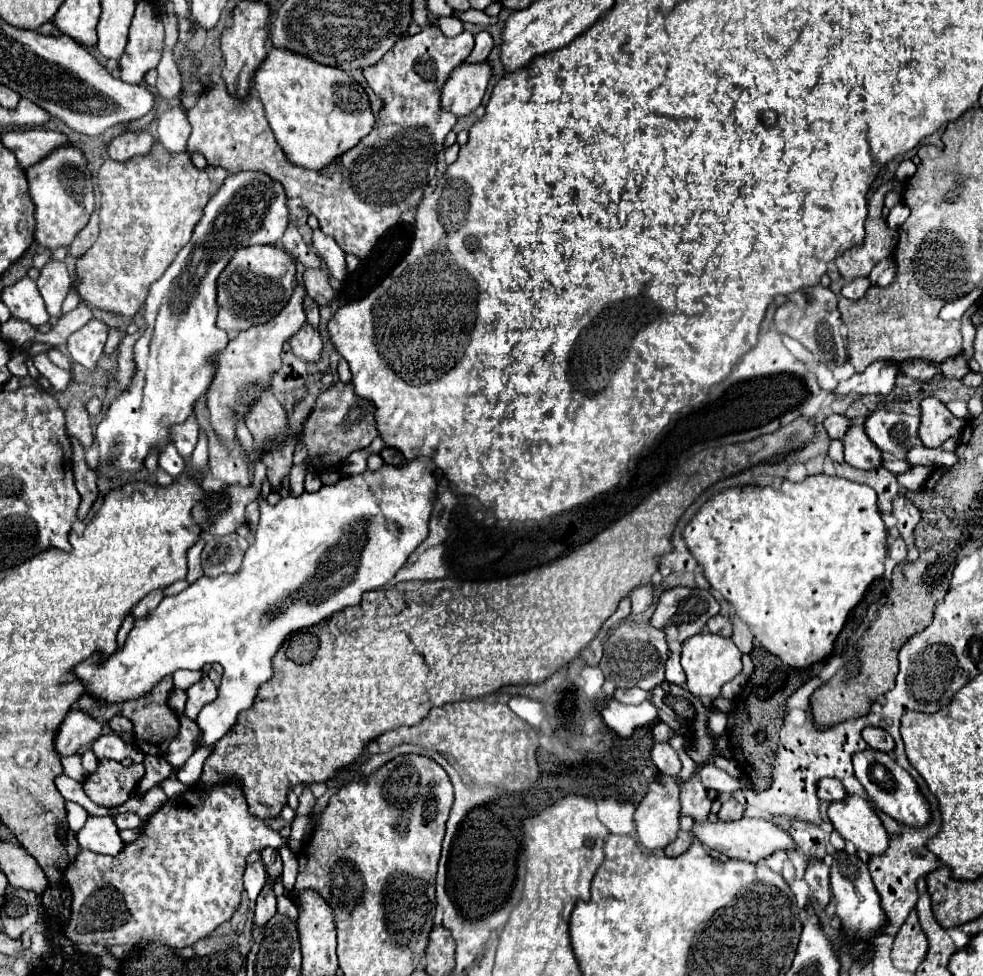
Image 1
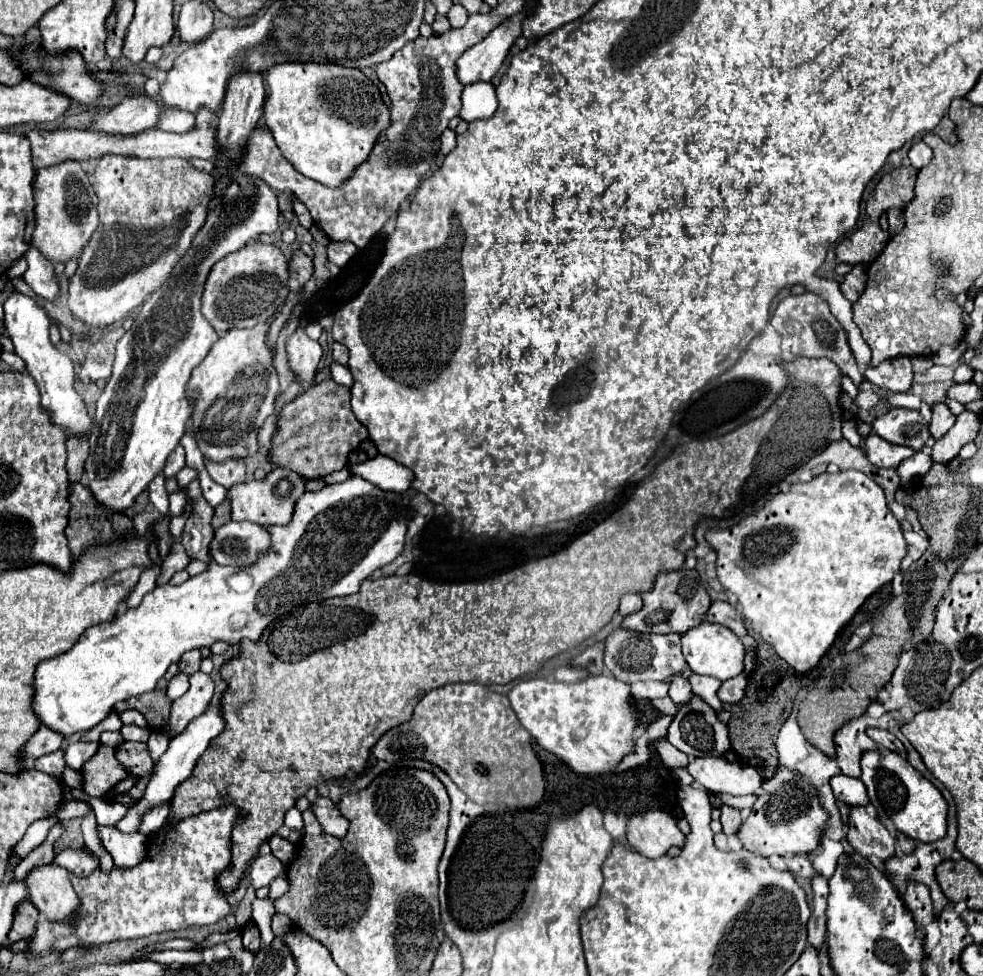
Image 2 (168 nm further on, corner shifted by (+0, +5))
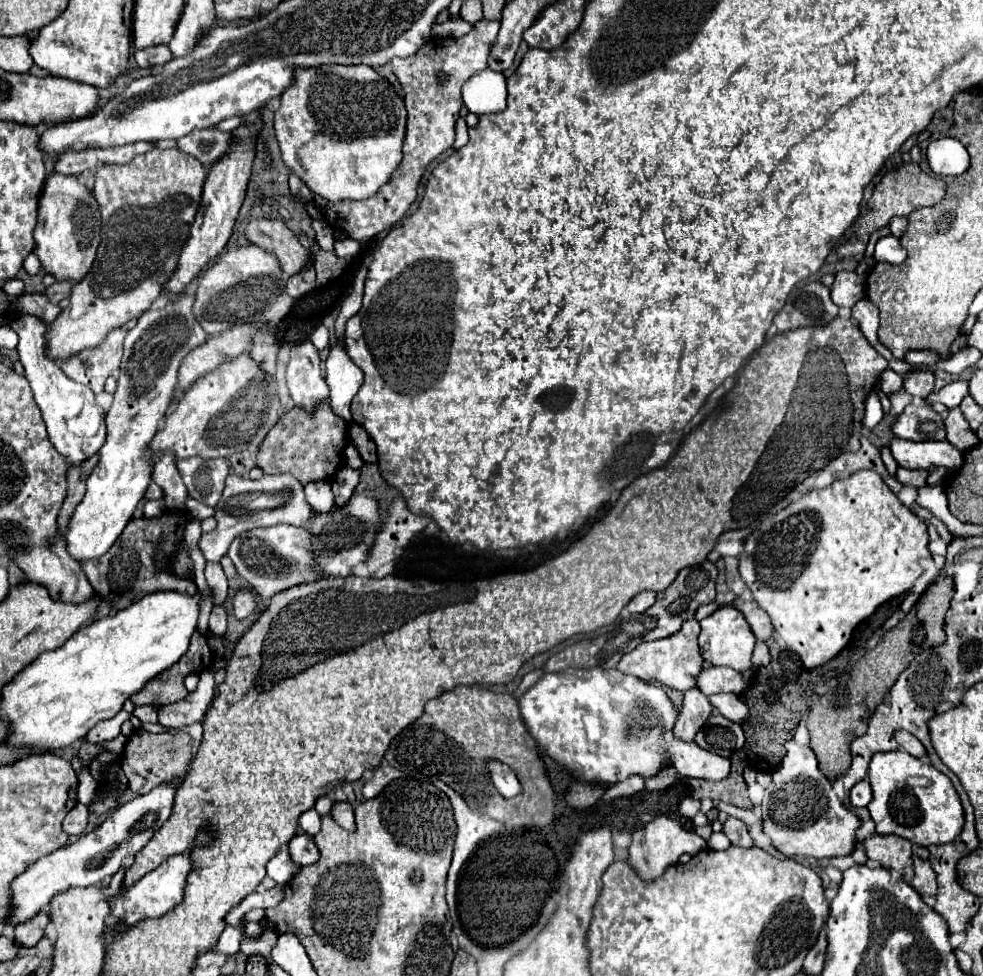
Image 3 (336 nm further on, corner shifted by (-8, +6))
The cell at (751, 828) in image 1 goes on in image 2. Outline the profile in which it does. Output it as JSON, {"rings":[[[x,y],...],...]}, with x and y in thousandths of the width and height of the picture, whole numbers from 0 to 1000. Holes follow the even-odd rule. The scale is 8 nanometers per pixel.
{"rings":[[[790,786],[786,796],[778,798],[780,810],[774,813],[764,829],[760,841],[756,841],[750,858],[756,868],[768,876],[801,876],[801,874],[825,874],[831,870],[837,858],[837,849],[843,841],[843,833],[837,829],[833,813],[813,792],[799,786]]]}

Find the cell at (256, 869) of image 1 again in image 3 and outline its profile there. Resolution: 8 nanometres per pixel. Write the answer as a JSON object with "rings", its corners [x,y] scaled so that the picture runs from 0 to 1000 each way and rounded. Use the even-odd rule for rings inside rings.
{"rings":[[[288,867],[284,871],[284,875],[280,879],[276,879],[274,885],[272,885],[272,898],[278,900],[286,908],[290,908],[302,893],[304,893],[304,889],[296,883],[292,867]]]}

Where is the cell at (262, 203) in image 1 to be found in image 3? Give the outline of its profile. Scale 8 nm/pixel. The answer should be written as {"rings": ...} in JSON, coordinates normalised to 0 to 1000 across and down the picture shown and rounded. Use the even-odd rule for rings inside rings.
{"rings":[[[190,299],[186,305],[172,307],[166,316],[150,318],[141,324],[139,334],[127,344],[119,402],[115,416],[107,426],[109,451],[101,461],[103,471],[89,490],[89,504],[70,535],[68,564],[80,576],[101,572],[113,561],[156,494],[154,486],[160,465],[152,455],[176,416],[182,375],[198,355],[204,355],[213,346],[196,322],[196,311],[198,301]]]}

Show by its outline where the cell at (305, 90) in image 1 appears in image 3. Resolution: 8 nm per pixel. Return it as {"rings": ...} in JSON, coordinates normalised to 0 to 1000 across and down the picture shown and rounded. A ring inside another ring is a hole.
{"rings":[[[322,68],[316,72],[300,72],[300,84],[286,96],[286,109],[280,115],[280,135],[282,135],[282,145],[286,152],[288,166],[314,191],[318,199],[325,199],[337,207],[341,205],[371,205],[377,203],[398,180],[398,176],[406,170],[408,166],[408,150],[410,150],[410,139],[412,139],[412,123],[414,123],[414,113],[410,109],[408,98],[400,92],[400,88],[386,78],[377,68]]]}

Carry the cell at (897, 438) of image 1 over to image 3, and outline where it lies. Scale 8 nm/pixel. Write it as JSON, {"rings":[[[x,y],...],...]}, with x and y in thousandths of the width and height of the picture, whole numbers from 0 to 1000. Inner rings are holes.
{"rings":[[[929,414],[921,416],[921,420],[913,426],[910,434],[906,436],[913,449],[921,451],[961,451],[961,439],[957,436],[955,424],[949,422],[945,416],[931,418]]]}

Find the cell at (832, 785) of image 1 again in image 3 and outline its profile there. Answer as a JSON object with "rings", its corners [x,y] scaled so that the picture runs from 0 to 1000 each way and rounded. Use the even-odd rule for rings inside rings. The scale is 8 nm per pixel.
{"rings":[[[882,799],[878,801],[872,801],[868,807],[866,807],[866,826],[872,826],[872,828],[880,828],[888,818],[888,809],[886,809],[886,803]]]}

